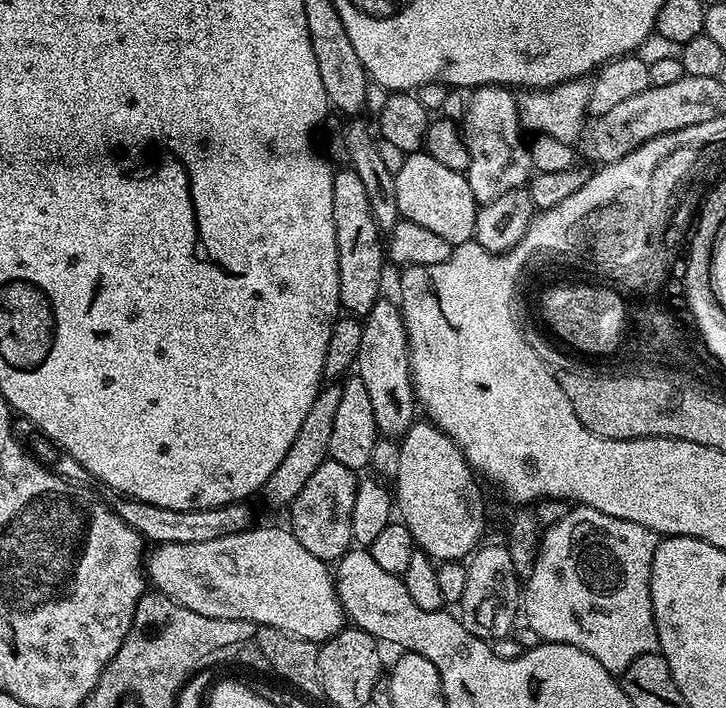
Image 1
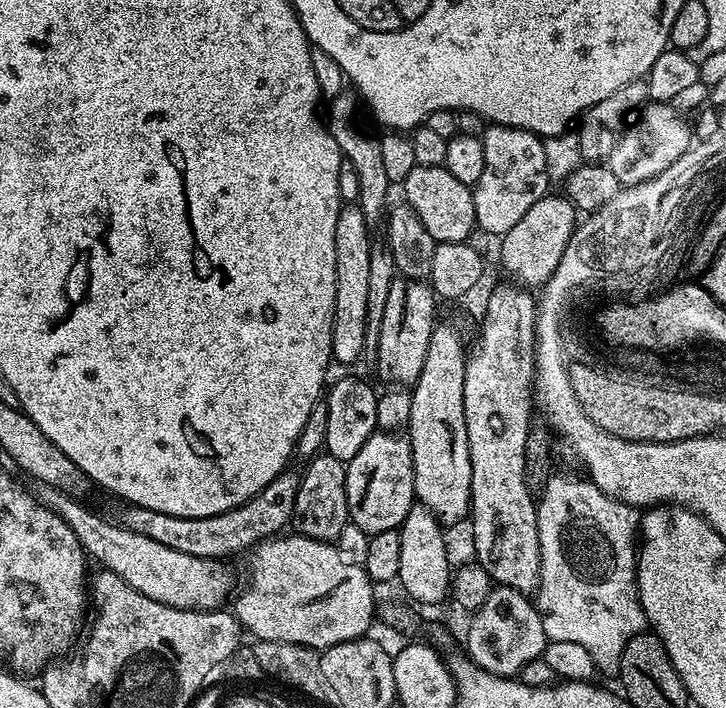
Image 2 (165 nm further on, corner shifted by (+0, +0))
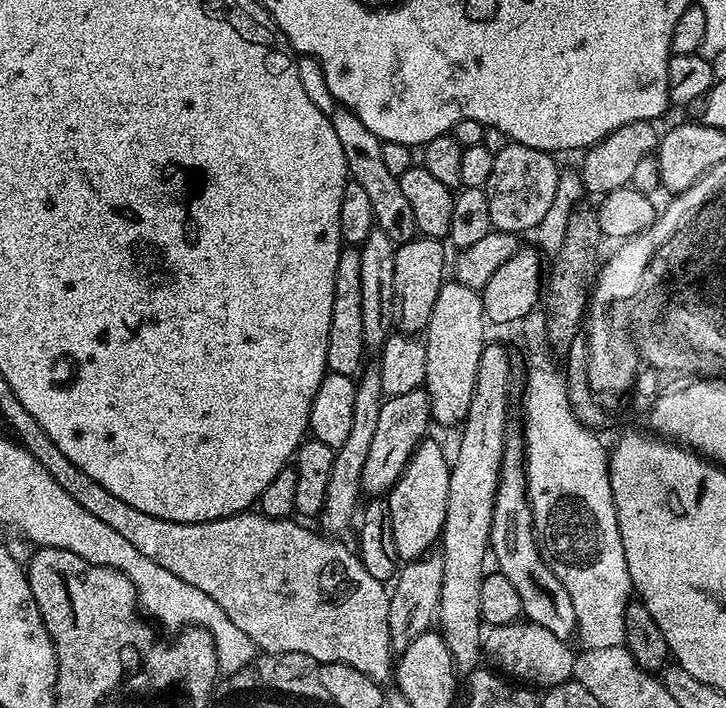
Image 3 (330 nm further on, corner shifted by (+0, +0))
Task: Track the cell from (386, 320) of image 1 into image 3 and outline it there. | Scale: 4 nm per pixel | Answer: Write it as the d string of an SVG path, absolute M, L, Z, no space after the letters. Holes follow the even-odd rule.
M417 235L415 240L408 240L399 245L394 254L394 324L401 333L420 334L430 322L430 314L434 314L434 301L438 299L438 290L446 282L444 276L444 248L439 239Z

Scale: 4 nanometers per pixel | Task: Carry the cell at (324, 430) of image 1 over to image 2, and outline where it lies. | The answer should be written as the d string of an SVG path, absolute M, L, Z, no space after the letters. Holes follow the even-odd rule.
M285 470L270 482L257 496L250 498L242 506L234 510L226 510L222 514L210 514L210 518L178 518L174 514L162 514L158 510L146 510L137 504L121 503L114 515L115 523L126 530L134 530L134 534L146 534L146 538L154 538L154 542L162 542L162 546L170 546L170 550L179 550L182 554L190 554L194 558L219 560L229 558L234 552L243 553L254 548L263 540L271 540L281 535L284 527L292 524L294 502L298 502L298 486L301 473Z

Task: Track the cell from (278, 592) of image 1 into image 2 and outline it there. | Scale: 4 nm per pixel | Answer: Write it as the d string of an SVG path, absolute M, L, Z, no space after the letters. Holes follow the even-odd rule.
M46 483L39 485L38 499L50 510L54 510L74 530L80 545L93 561L101 560L107 571L118 574L127 584L134 586L148 598L162 602L166 606L174 606L182 610L194 612L211 612L225 607L224 604L233 595L237 587L232 572L223 559L207 560L194 558L190 554L182 554L179 550L170 550L170 546L162 546L162 542L154 542L154 538L146 538L146 534L134 534L134 530L126 530L121 524L99 516L88 508L83 508L75 496L68 496L62 490Z

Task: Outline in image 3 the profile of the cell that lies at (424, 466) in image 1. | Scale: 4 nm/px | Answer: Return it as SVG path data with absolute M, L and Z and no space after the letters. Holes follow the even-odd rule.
M455 278L449 279L438 290L434 314L426 329L426 378L423 387L428 391L432 419L438 425L459 425L470 410L470 394L474 394L474 378L478 378L478 358L486 343L484 337L484 298L477 289L462 286Z

